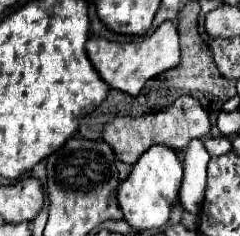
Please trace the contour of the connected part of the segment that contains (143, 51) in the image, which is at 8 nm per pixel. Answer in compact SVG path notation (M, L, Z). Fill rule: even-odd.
M164 21L152 35L146 35L144 39L138 39L138 41L114 43L114 41L106 41L104 37L92 35L86 43L86 51L88 51L92 65L96 67L100 77L110 87L120 89L120 91L134 95L134 97L140 93L140 89L144 87L144 83L150 77L160 75L162 71L168 71L168 69L174 69L176 65L180 65L178 29L172 21Z

